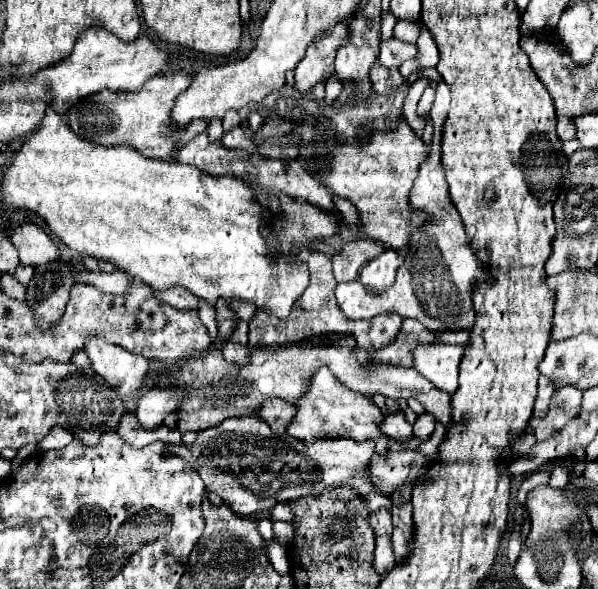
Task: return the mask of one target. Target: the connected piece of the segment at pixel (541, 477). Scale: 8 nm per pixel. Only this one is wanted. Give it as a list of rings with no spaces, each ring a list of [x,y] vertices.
[[[547,467],[540,469],[528,476],[526,476],[520,485],[520,488],[517,493],[517,500],[519,504],[524,505],[527,494],[536,486],[542,483],[548,483],[552,468]]]

